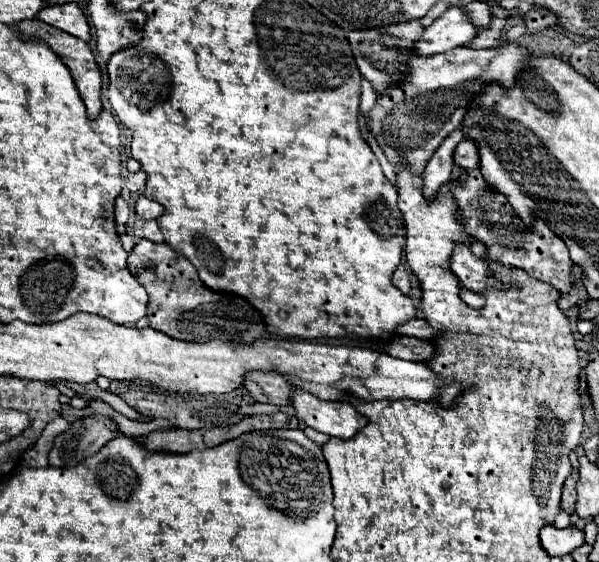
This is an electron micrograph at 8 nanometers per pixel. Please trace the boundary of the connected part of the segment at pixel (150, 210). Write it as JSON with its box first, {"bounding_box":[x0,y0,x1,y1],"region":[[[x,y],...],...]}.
{"bounding_box":[135,196,163,220],"region":[[[141,196],[137,200],[137,204],[135,204],[135,212],[137,212],[137,216],[141,220],[157,220],[161,216],[161,212],[163,212],[163,206],[149,200],[149,198],[145,198],[145,196]]]}

